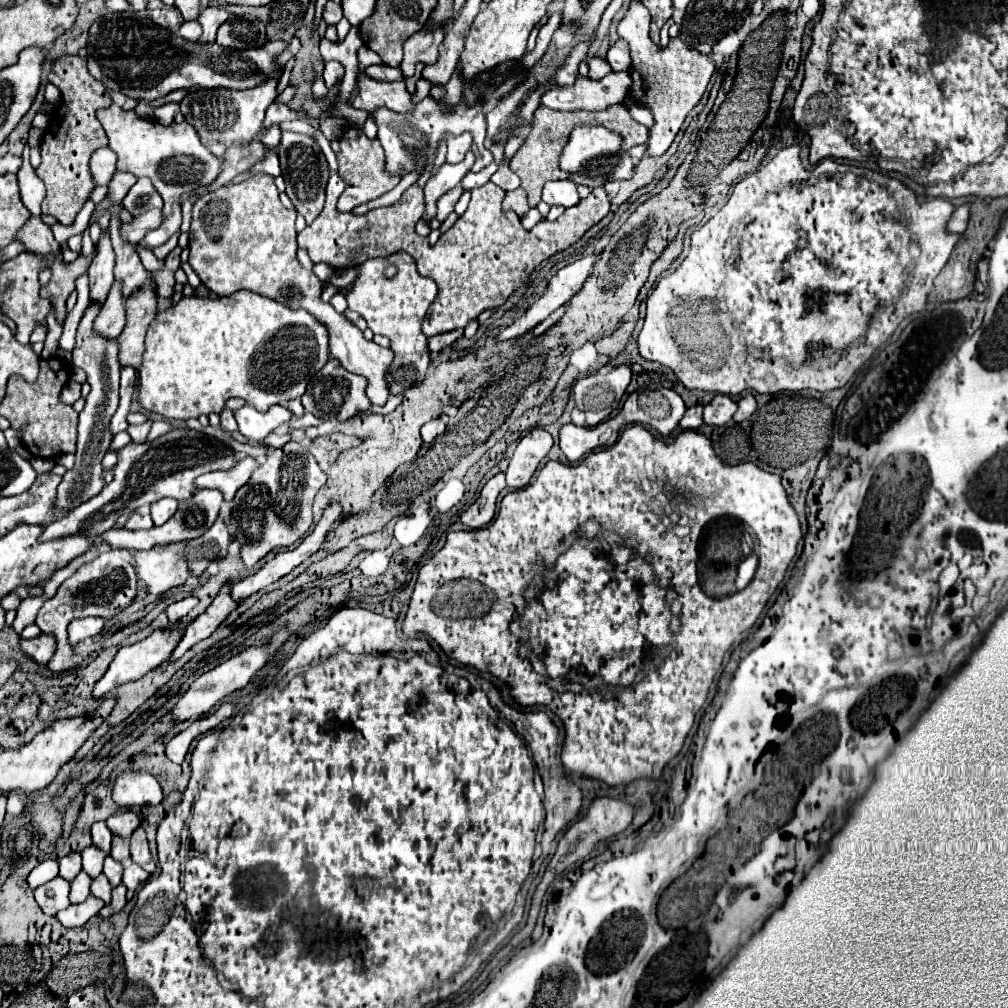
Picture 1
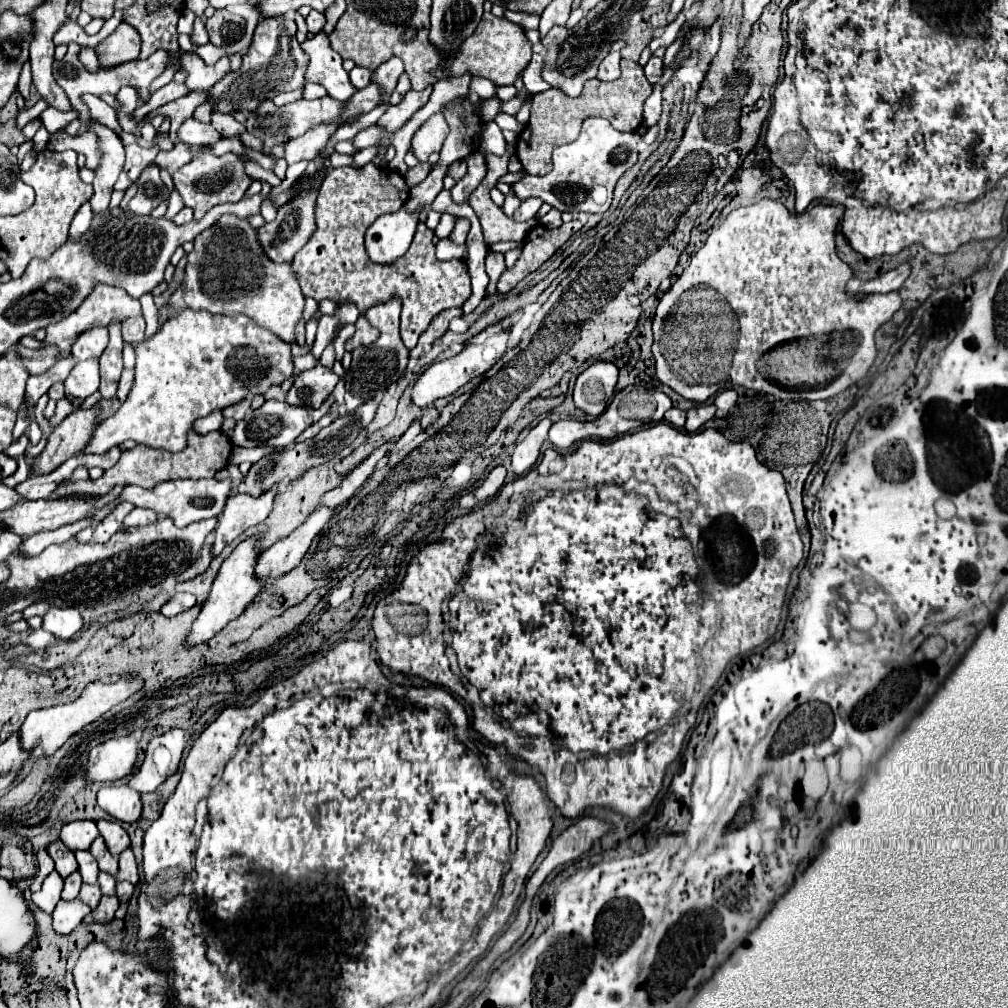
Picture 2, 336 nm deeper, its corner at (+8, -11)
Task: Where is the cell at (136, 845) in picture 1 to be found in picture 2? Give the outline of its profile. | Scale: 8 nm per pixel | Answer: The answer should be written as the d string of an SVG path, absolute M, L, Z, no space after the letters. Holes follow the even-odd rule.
M124 849L120 853L120 871L116 875L118 881L130 881L132 885L138 885L140 877L138 877L138 865L134 861L134 855L132 855L132 849Z

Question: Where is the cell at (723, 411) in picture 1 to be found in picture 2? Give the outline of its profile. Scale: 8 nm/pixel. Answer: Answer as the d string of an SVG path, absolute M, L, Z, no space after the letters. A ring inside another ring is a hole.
M710 403L710 405L700 405L696 409L690 409L688 411L688 417L686 417L686 431L692 433L692 431L698 431L706 421L710 421L714 417L714 411L716 407Z

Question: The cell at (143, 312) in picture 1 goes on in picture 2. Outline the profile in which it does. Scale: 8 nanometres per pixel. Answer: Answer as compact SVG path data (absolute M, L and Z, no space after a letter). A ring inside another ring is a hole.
M100 405L92 409L76 409L72 411L48 437L48 443L44 451L32 461L30 473L32 475L48 475L52 469L60 467L66 459L80 453L94 427L96 427L96 415Z

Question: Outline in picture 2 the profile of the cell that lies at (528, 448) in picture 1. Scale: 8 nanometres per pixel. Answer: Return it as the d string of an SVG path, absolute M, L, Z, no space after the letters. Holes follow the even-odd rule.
M542 419L534 429L530 429L530 433L526 435L526 439L522 439L516 445L516 449L512 453L512 471L516 475L526 473L536 463L536 459L540 455L540 445L548 437L550 425L552 425L550 419Z

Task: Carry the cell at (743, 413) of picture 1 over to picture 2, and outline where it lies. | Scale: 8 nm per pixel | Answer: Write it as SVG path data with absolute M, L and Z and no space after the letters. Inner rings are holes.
M732 389L718 393L716 399L714 399L714 405L718 407L716 417L724 417L724 415L736 405L736 399L738 399L738 395L736 395L736 391L732 391Z

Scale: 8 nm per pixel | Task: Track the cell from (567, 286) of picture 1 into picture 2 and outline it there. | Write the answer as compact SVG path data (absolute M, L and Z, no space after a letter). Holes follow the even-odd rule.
M504 321L496 323L496 325L488 327L488 329L484 329L482 333L478 333L468 343L468 347L462 353L458 353L458 355L454 355L454 357L450 357L446 361L430 365L416 379L416 383L412 387L412 403L418 405L418 407L426 407L426 405L434 403L440 397L450 397L458 387L462 387L464 383L468 383L472 377L484 375L506 353L506 349L508 349L508 333L506 333L506 323Z

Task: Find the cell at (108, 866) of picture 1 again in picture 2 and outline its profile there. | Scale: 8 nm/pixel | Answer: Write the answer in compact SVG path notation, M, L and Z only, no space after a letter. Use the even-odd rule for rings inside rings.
M100 873L98 883L100 883L100 889L102 889L104 895L114 895L114 891L116 891L116 879L114 879L112 875L108 875L108 873Z

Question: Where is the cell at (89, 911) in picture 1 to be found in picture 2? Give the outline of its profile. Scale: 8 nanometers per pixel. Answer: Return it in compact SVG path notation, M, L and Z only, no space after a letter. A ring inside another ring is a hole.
M74 899L74 901L60 901L52 913L54 917L54 931L56 933L62 933L62 935L68 935L72 933L80 923L82 919L90 913L90 907L80 901L80 899Z

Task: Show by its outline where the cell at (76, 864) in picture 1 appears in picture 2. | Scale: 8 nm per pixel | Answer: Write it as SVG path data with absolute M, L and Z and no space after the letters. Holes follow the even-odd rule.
M56 839L54 843L50 843L46 851L48 851L48 855L54 859L56 871L58 871L62 877L68 877L70 873L74 873L74 871L78 869L78 863L76 863L74 853L72 853L60 839Z

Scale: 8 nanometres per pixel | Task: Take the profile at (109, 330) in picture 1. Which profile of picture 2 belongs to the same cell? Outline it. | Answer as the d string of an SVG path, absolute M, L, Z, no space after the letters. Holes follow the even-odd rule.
M98 359L80 361L64 381L64 387L66 387L66 399L74 407L80 407L86 397L98 391Z

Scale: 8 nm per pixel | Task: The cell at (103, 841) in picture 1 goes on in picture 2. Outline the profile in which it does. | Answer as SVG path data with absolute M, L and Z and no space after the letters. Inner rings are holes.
M72 821L72 823L66 823L60 831L60 839L72 851L88 849L96 837L98 837L96 821Z

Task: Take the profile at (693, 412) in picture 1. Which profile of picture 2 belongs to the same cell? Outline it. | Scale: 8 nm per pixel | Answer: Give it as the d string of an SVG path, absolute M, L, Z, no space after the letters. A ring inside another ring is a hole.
M672 407L670 411L666 411L666 415L664 415L664 421L668 421L670 425L674 425L674 427L682 429L682 427L684 427L684 421L686 421L686 411Z

